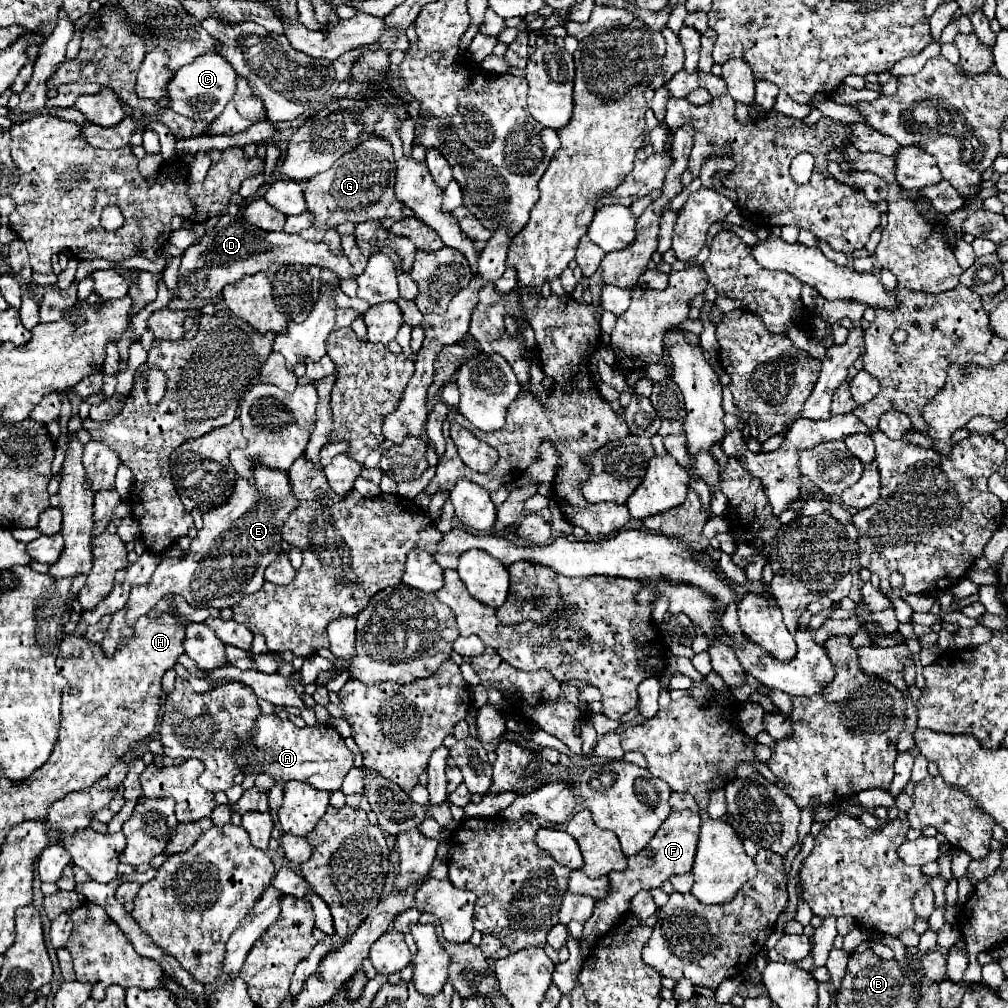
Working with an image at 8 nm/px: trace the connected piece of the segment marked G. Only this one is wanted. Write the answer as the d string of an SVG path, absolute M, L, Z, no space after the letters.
M370 136L368 140L358 144L354 150L344 154L330 170L306 180L304 198L308 210L314 214L314 226L302 230L300 236L306 240L320 242L328 228L344 222L362 224L374 220L382 224L382 228L386 230L392 224L400 222L404 218L402 214L404 204L394 194L394 172L396 172L396 162L392 154L392 144L388 140Z

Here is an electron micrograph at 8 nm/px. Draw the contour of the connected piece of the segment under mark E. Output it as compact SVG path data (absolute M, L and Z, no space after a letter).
M258 464L254 468L254 484L236 476L232 496L226 504L202 514L204 526L198 530L190 548L178 558L164 556L150 582L132 588L126 604L126 622L134 626L166 594L180 594L194 608L230 608L242 596L258 592L264 584L266 566L276 562L282 552L282 528L296 506L298 498L292 496L288 472Z

